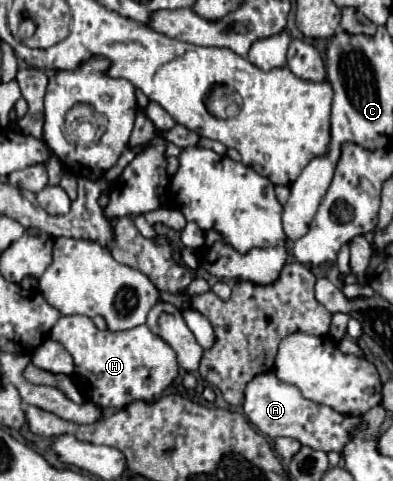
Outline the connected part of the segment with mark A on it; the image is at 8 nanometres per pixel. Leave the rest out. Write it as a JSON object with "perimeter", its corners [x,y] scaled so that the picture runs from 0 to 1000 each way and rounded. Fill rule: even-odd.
{"perimeter":[[[667,775],[651,780],[626,800],[626,863],[672,904],[682,909],[738,909],[763,917],[768,925],[804,933],[804,938],[855,938],[870,942],[875,921],[896,909],[896,896],[916,888],[916,863],[875,863],[850,854],[835,842],[794,838],[789,830],[774,830],[753,805],[738,796],[707,792],[697,775]]]}

